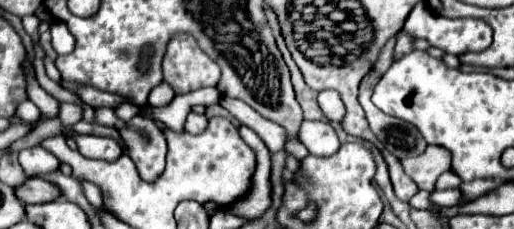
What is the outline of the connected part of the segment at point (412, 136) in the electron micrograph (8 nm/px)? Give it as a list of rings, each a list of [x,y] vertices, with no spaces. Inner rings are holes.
[[[392,39],[386,43],[386,47],[382,49],[382,55],[380,55],[380,59],[378,59],[378,63],[374,65],[374,71],[370,71],[370,75],[366,75],[366,79],[362,81],[362,87],[360,87],[360,97],[358,97],[358,101],[362,103],[362,107],[364,107],[364,111],[366,111],[366,119],[368,119],[368,123],[370,123],[370,129],[372,129],[372,133],[378,137],[378,141],[382,141],[384,143],[384,147],[388,149],[388,151],[392,151],[394,155],[398,155],[400,159],[404,159],[404,157],[410,157],[410,155],[422,155],[424,151],[426,151],[426,141],[422,139],[422,135],[420,135],[420,131],[414,127],[414,125],[410,125],[410,123],[406,123],[406,121],[402,121],[402,119],[394,119],[394,117],[390,117],[390,115],[386,115],[386,113],[382,113],[372,101],[370,101],[370,97],[372,97],[372,91],[374,91],[374,87],[376,87],[376,83],[380,81],[380,77],[390,69],[390,65],[394,63],[394,47],[392,47]]]

